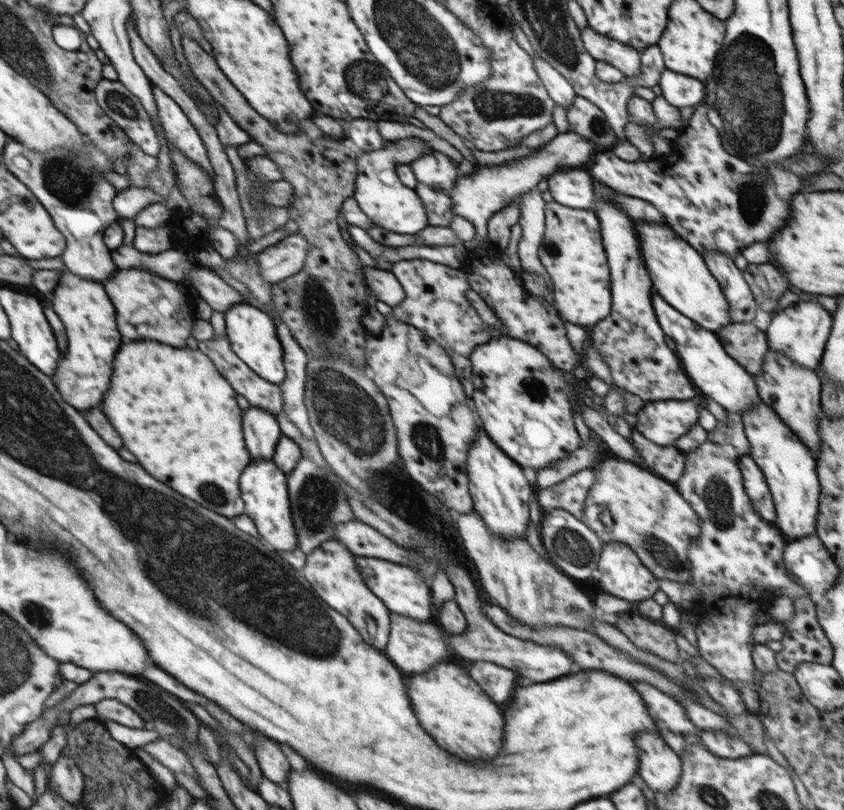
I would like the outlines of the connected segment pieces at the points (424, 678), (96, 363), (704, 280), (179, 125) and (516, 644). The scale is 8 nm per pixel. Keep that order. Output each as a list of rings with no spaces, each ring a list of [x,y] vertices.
[[[435,664],[422,674],[414,674],[408,684],[408,696],[422,728],[450,754],[464,760],[488,760],[498,754],[504,738],[504,716],[482,690],[466,674],[466,668],[454,664]]]
[[[64,274],[54,290],[54,312],[60,316],[60,320],[66,326],[66,336],[68,336],[68,352],[62,358],[62,370],[58,370],[58,378],[62,382],[58,382],[58,386],[62,386],[62,394],[66,394],[66,398],[70,398],[70,402],[74,402],[74,406],[78,406],[78,410],[88,410],[98,406],[104,396],[104,392],[110,386],[110,376],[112,376],[112,362],[114,362],[114,354],[120,350],[120,332],[116,330],[116,312],[112,302],[108,300],[102,284],[96,282],[88,282],[82,280],[74,274]]]
[[[636,223],[639,236],[639,249],[648,269],[653,290],[666,303],[679,310],[698,326],[716,332],[722,326],[731,322],[729,304],[722,287],[708,270],[703,256],[680,238],[668,225],[662,223]]]
[[[152,85],[152,88],[154,101],[158,106],[159,124],[166,133],[168,141],[184,156],[199,164],[201,169],[214,179],[215,170],[197,127],[190,122],[190,119],[170,96],[167,96],[156,85]]]
[[[450,562],[446,572],[450,576],[450,582],[456,588],[456,602],[460,604],[459,607],[466,618],[466,626],[468,626],[460,636],[448,636],[448,634],[444,633],[443,641],[448,644],[448,648],[450,648],[453,654],[456,652],[456,654],[468,658],[468,663],[486,661],[503,666],[513,670],[515,673],[520,673],[523,679],[532,683],[546,682],[548,679],[566,676],[572,672],[572,668],[576,669],[576,665],[568,656],[568,653],[560,650],[557,646],[546,646],[545,644],[520,640],[496,628],[486,618],[486,614],[482,610],[482,602],[478,599],[476,586],[468,578],[466,570],[462,570],[460,566]]]

